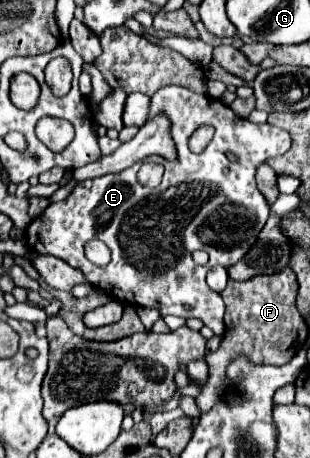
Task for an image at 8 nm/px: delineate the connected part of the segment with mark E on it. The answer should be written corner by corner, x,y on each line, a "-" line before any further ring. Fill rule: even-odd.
167,86
159,90
151,98
151,114
157,114
157,112
165,112
173,124
171,136
177,144
179,158
175,162
167,162
165,158
149,156
147,160
135,162
131,168
125,168
123,172
105,174
105,176
75,184
75,188
65,200
49,204
47,210
35,222
31,222
33,228
31,226
27,228
27,246
29,250
37,254
57,256
65,260
69,266
83,270
85,278
97,290
103,290
105,294
115,296
124,303
159,310
161,316
173,314
183,318
199,318
209,328
225,326
223,324
225,304
217,292
211,292
211,288
205,282
205,274
213,266
231,266
239,262
249,252
249,248
257,242
257,236
269,218
269,204
255,184
255,170
269,156
285,154
291,146
291,136
285,130
271,126
267,122
253,124
237,116
223,102
213,100
205,94
197,94
183,86
-
203,124
209,124
215,128
215,138
205,148
205,152
193,154
187,148
187,140
-
225,152
233,152
239,160
231,162
225,156
-
143,162
157,162
157,164
163,164
165,168
163,182
153,190
143,188
137,182
137,170
141,168
-
91,238
99,238
111,248
113,256
105,268
99,268
85,258
83,246
-
195,250
205,250
209,254
209,262
205,266
199,266
193,262
191,254

